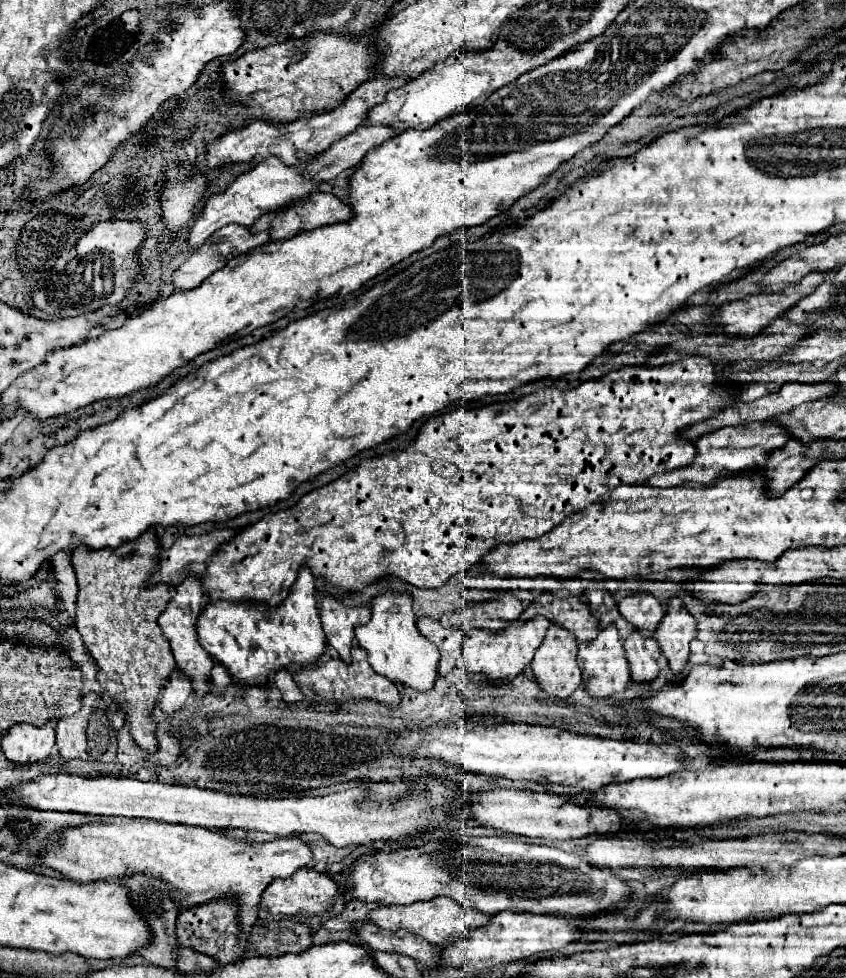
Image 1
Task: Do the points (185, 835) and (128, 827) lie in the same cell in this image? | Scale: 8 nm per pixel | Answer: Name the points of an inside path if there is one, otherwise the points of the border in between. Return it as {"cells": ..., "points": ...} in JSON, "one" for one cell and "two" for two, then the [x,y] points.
{"cells":"one","points":[[183,833]]}

